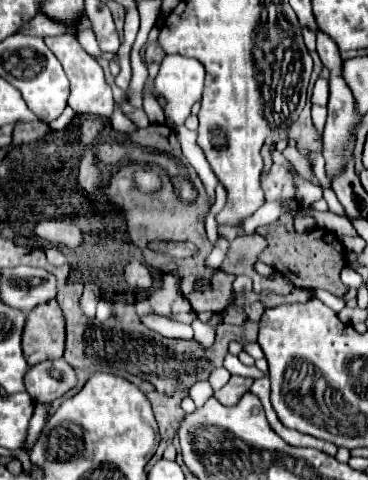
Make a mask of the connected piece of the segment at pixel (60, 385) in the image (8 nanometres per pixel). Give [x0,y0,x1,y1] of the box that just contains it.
[24,361,76,403]

